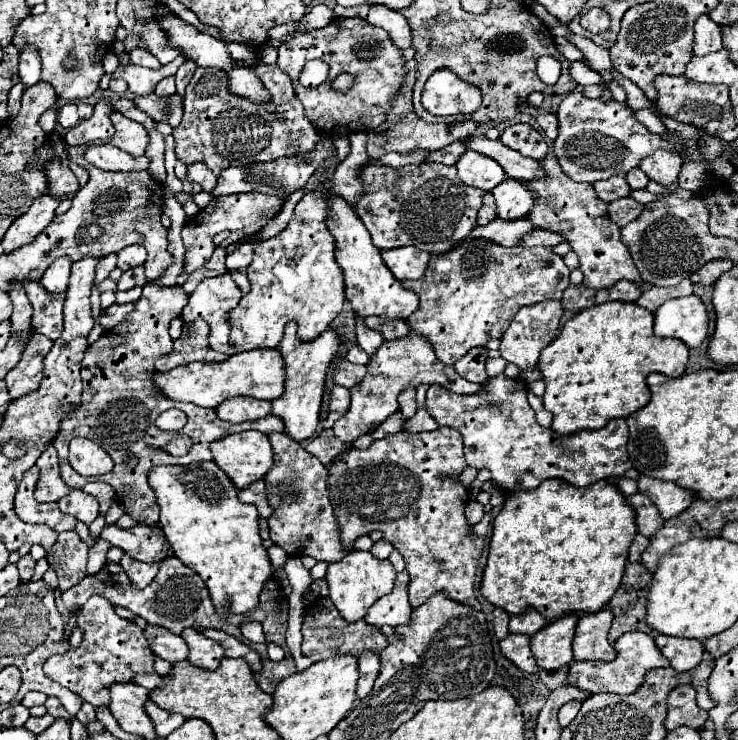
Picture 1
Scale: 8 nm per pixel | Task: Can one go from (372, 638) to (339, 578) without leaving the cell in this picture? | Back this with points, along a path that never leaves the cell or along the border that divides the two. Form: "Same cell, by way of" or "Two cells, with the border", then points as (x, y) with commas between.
Two cells, with the border (328, 596), (332, 599), (340, 616), (346, 622), (359, 622), (364, 619)

